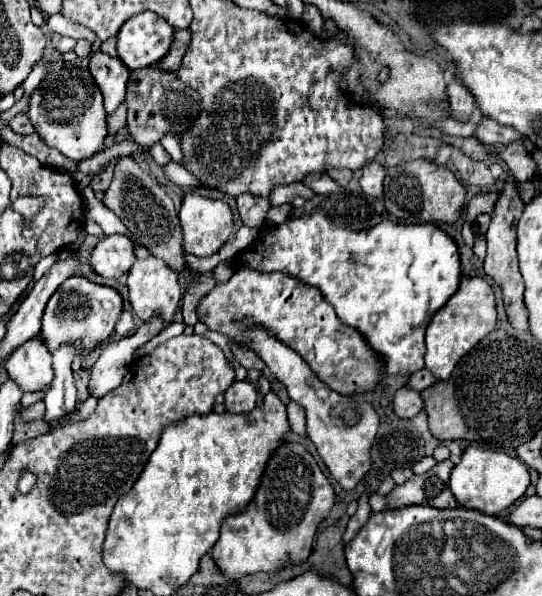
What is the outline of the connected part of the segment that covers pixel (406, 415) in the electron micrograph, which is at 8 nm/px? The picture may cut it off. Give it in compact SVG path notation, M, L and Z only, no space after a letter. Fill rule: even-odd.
M408 385L400 387L394 395L394 413L402 419L412 419L416 413L422 411L422 397L418 391L410 389Z

